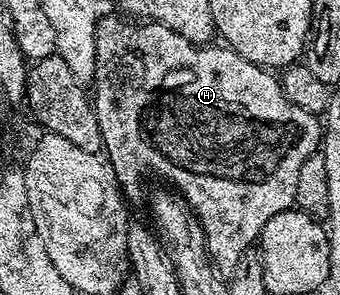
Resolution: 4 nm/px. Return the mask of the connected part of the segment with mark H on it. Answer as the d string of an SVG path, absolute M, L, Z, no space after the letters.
M125 16L116 17L102 17L97 24L97 71L91 83L91 101L95 116L99 120L104 157L113 167L113 175L117 177L117 184L121 187L121 193L126 199L133 198L140 192L141 170L154 170L155 173L162 174L170 182L166 183L188 202L189 207L200 220L205 233L205 247L209 249L213 265L218 271L232 272L235 264L239 264L242 256L260 239L263 224L267 224L271 216L279 216L279 212L294 209L297 201L299 168L303 168L307 156L318 153L323 142L322 119L293 104L286 96L276 73L270 72L264 66L256 66L253 62L247 61L224 44L197 45L179 36L179 32L158 22L148 20L136 22Z

